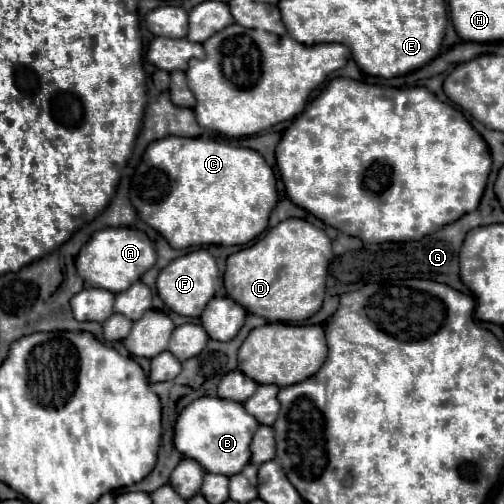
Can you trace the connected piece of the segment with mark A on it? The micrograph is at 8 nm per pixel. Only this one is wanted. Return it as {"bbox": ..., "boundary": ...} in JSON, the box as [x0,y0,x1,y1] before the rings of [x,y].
{"bbox":[76,227,156,293],"boundary":[[[108,227],[92,235],[92,239],[80,249],[76,257],[78,275],[88,287],[100,287],[110,293],[126,291],[130,283],[140,281],[140,277],[156,263],[156,251],[146,233],[132,227]]]}

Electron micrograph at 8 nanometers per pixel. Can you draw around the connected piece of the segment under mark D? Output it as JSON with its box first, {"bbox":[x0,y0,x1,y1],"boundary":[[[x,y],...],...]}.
{"bbox":[224,219,332,323],"boundary":[[[286,219],[254,245],[228,257],[224,285],[228,295],[248,313],[280,323],[306,321],[322,307],[330,257],[332,245],[322,229],[304,219]]]}

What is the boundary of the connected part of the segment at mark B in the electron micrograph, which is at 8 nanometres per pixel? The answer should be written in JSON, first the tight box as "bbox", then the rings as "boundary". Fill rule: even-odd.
{"bbox":[174,397,258,477],"boundary":[[[200,397],[186,405],[174,425],[174,447],[186,459],[194,459],[208,473],[232,477],[250,463],[250,443],[258,421],[240,403],[220,397]]]}

